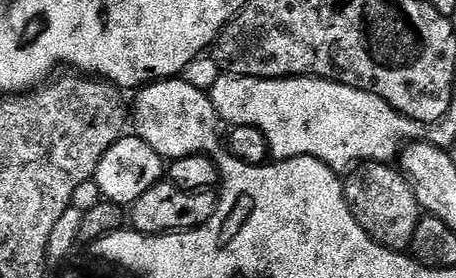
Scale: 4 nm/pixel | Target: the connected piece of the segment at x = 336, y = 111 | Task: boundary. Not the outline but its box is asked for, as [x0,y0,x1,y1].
[209,75,386,170]

